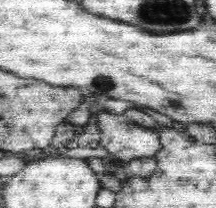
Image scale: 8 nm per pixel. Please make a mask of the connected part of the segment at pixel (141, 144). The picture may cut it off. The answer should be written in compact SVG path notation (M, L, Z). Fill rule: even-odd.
M100 110L92 114L98 132L100 144L123 162L133 158L154 156L159 149L158 135L134 124L126 115Z

